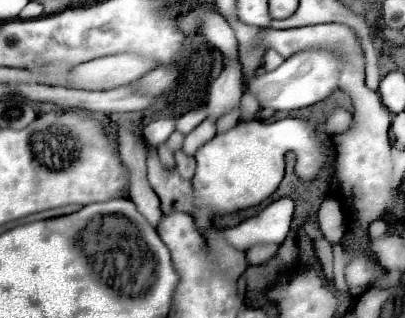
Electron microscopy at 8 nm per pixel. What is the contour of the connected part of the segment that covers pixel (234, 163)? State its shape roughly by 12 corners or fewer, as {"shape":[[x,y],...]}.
{"shape":[[261,120],[195,154],[197,228],[279,188],[283,152]]}

